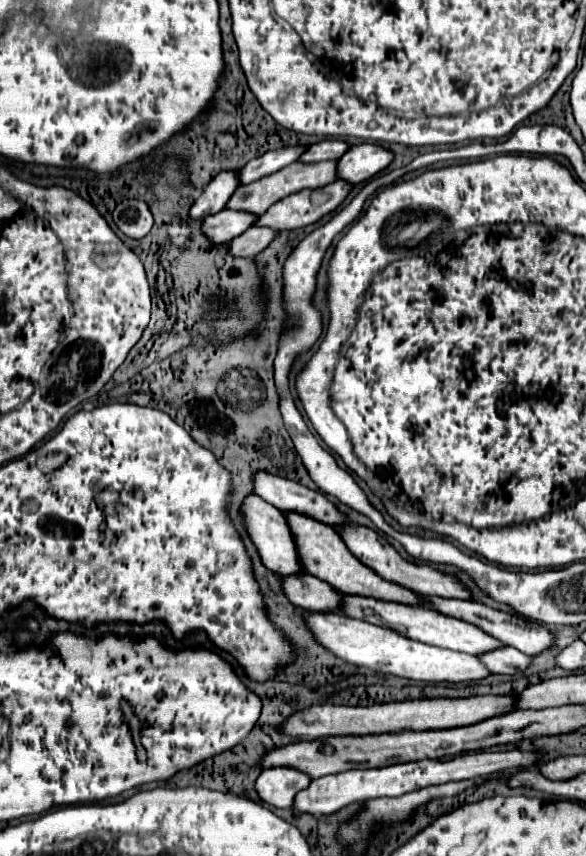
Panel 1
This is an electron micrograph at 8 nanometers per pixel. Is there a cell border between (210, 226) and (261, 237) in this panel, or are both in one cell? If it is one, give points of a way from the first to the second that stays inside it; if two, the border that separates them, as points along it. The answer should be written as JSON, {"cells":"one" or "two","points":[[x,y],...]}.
{"cells":"two","points":[[229,243],[231,243],[235,238],[237,238],[237,236],[241,236],[241,234],[243,234],[243,232],[246,232],[251,226],[255,225]]}

